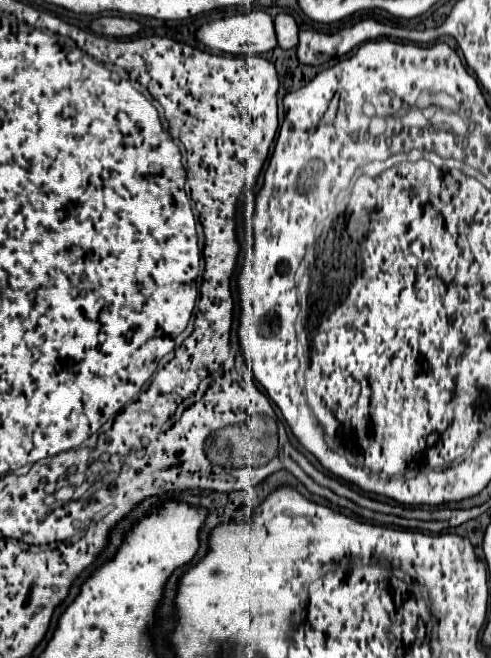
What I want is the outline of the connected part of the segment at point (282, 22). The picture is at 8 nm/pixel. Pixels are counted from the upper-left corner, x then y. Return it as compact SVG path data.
M279 14L275 18L275 30L277 30L277 40L279 48L289 50L297 46L297 36L299 36L299 26L291 14Z

